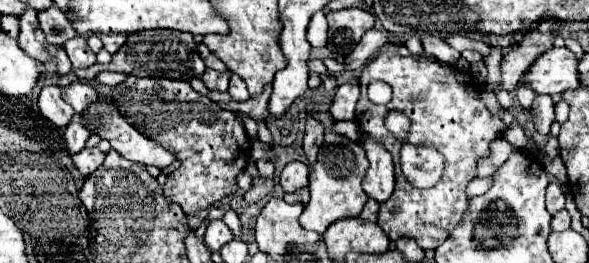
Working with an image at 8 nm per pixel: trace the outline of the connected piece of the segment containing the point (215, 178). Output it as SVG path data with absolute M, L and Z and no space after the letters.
M130 75L126 77L124 83L112 87L110 99L132 127L136 127L142 135L158 141L162 147L172 151L182 161L180 169L168 175L168 181L164 183L164 195L172 199L174 203L178 203L186 215L194 215L202 209L208 209L214 203L222 201L224 197L234 195L238 191L236 175L244 171L250 159L250 143L244 131L244 125L236 113L224 111L214 101L210 101L206 95L196 93L186 81L156 79L156 77Z

